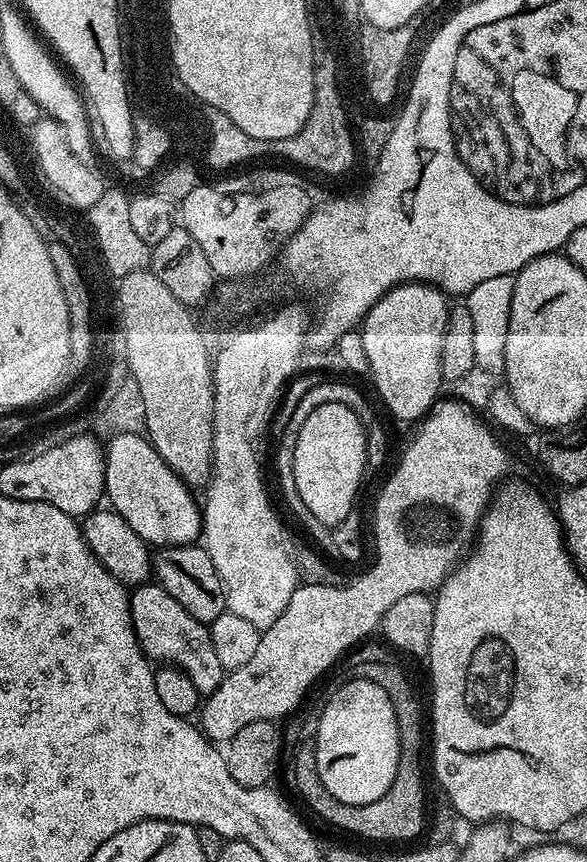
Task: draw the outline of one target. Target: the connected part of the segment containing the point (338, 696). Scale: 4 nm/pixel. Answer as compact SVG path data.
M349 680L328 700L325 708L319 709L320 720L316 726L317 774L326 790L342 803L368 803L381 798L394 781L400 756L400 727L396 721L396 711L382 686L374 681Z

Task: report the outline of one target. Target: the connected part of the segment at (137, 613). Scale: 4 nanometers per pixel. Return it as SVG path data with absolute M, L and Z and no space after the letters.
M155 582L139 585L131 593L130 603L134 634L138 638L140 649L144 651L144 655L148 657L149 661L161 660L159 662L161 665L179 668L181 672L192 679L194 686L200 691L201 697L207 698L211 692L218 690L218 686L224 681L226 669L222 666L222 662L218 662L218 653L214 650L209 625L195 620L184 607L178 602L174 602L174 598L170 598L170 594L166 594L166 590Z

